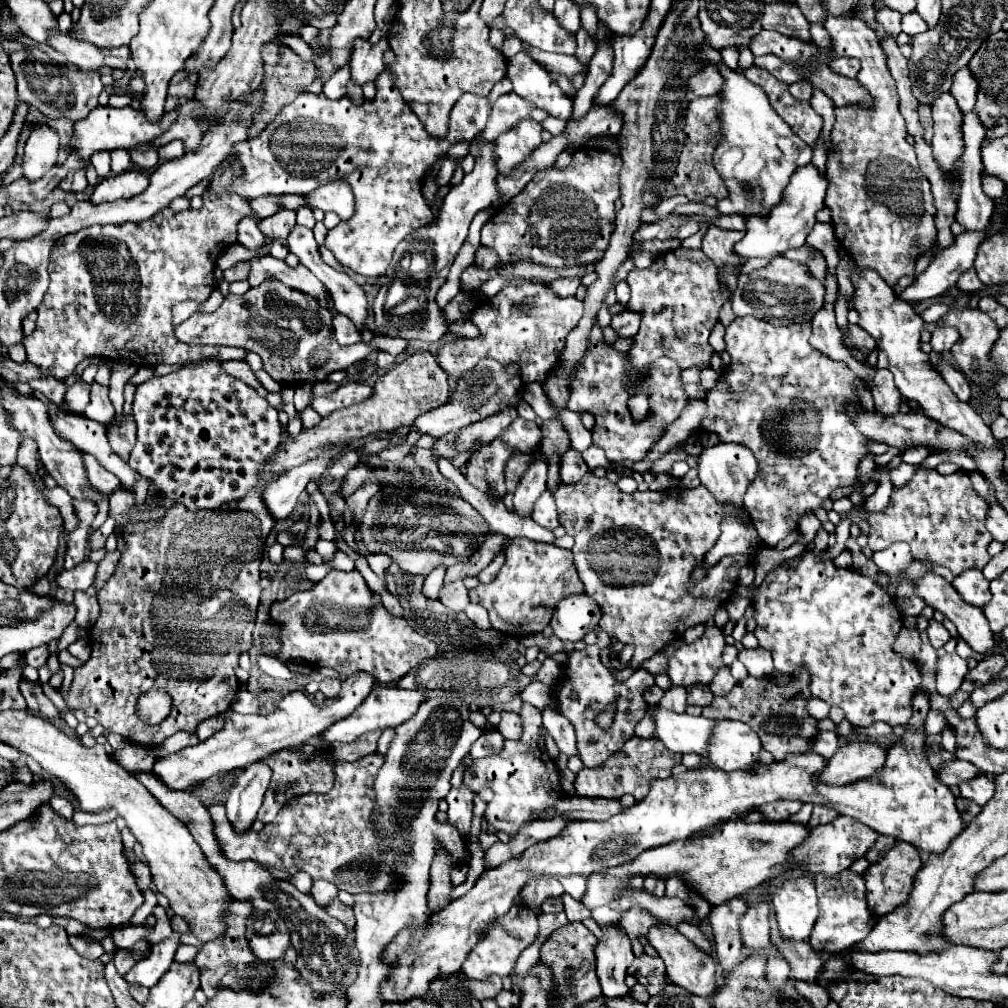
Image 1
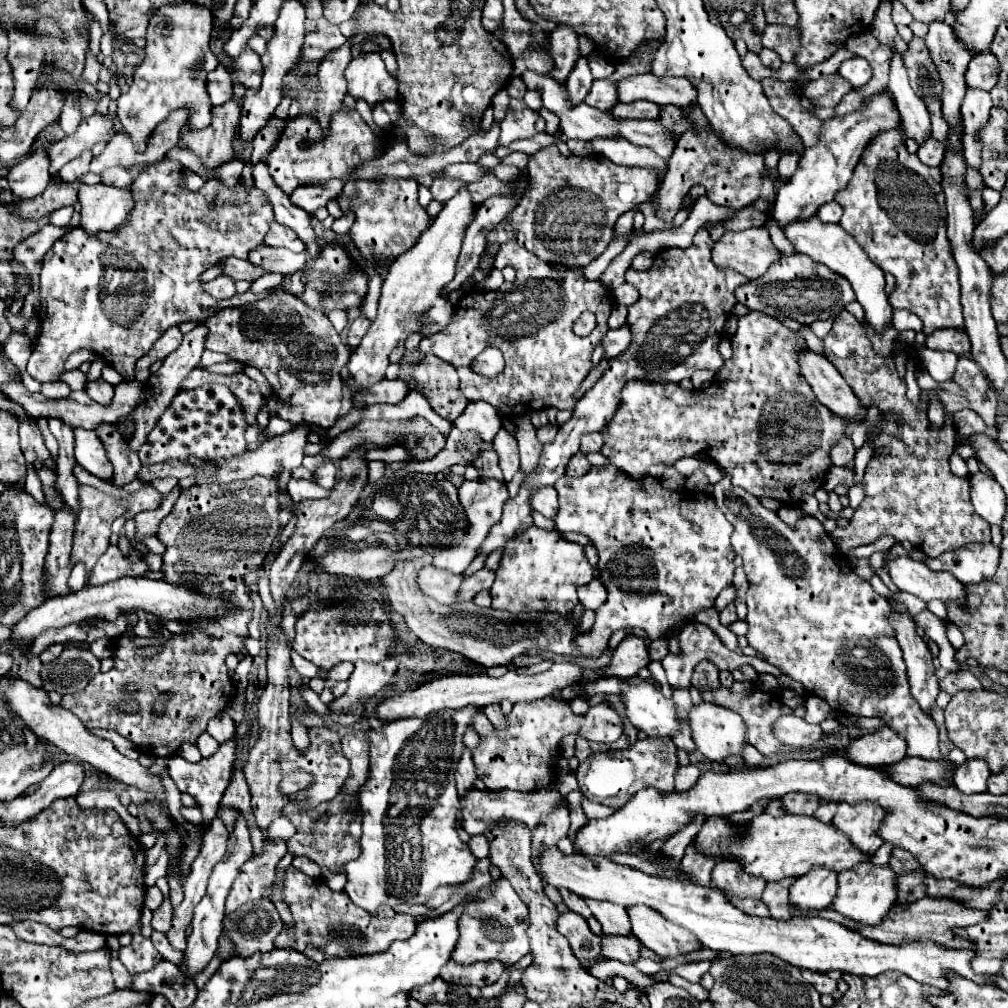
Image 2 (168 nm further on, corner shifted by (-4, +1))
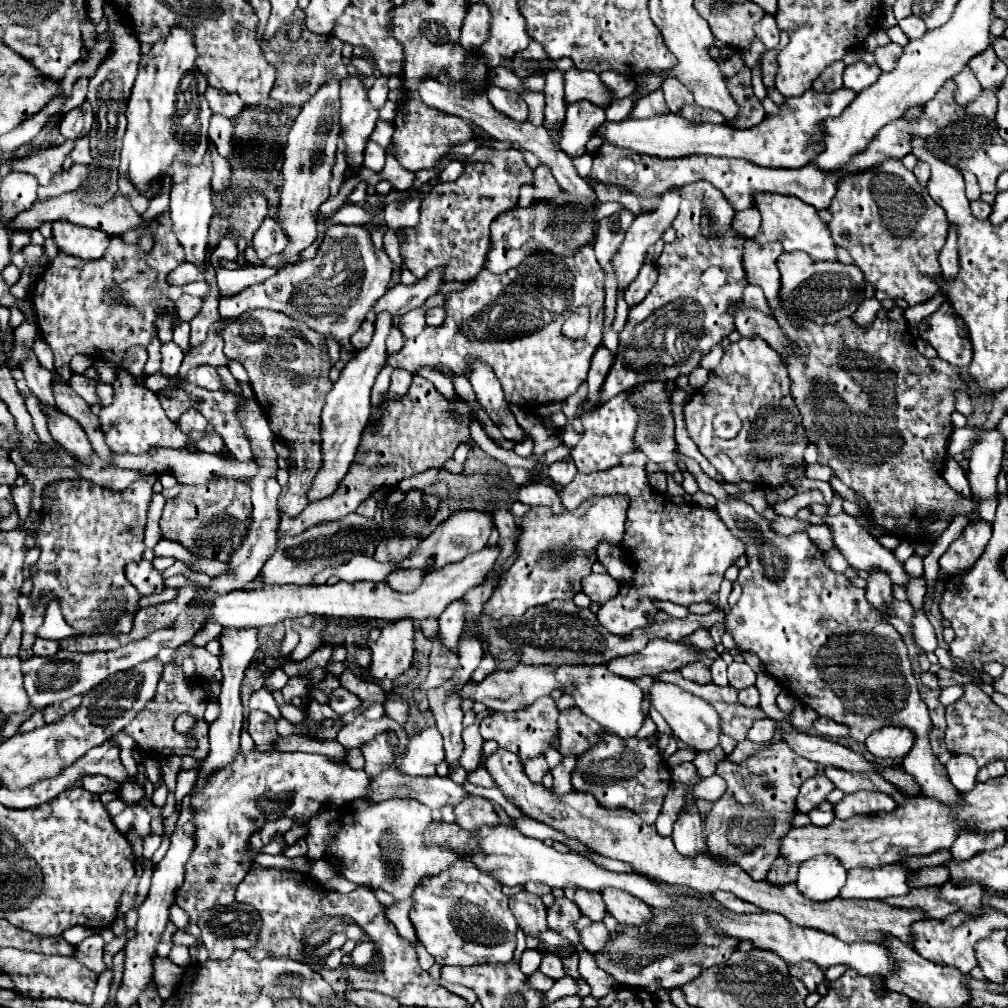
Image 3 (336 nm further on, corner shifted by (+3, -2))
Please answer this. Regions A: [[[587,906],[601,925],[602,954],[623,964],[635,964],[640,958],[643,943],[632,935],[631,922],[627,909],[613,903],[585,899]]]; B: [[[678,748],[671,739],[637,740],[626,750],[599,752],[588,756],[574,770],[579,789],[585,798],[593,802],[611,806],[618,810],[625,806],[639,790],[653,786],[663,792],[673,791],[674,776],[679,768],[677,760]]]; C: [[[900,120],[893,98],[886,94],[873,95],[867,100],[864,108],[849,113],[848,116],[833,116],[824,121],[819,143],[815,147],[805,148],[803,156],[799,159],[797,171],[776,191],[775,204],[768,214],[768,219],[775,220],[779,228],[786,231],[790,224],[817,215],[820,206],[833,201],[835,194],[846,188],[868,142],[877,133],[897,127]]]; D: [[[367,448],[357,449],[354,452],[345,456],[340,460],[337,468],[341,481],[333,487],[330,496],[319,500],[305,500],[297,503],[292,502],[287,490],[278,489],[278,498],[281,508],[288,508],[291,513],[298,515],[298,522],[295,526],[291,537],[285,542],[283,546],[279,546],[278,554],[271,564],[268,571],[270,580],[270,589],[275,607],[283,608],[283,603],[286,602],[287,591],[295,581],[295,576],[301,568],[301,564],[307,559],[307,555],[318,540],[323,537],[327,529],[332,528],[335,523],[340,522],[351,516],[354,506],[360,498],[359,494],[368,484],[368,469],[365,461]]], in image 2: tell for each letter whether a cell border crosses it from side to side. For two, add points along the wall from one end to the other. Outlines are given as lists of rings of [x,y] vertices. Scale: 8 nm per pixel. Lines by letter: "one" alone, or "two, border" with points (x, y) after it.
A: two, border (632, 935), (617, 936), (603, 938)
B: one
C: one
D: one

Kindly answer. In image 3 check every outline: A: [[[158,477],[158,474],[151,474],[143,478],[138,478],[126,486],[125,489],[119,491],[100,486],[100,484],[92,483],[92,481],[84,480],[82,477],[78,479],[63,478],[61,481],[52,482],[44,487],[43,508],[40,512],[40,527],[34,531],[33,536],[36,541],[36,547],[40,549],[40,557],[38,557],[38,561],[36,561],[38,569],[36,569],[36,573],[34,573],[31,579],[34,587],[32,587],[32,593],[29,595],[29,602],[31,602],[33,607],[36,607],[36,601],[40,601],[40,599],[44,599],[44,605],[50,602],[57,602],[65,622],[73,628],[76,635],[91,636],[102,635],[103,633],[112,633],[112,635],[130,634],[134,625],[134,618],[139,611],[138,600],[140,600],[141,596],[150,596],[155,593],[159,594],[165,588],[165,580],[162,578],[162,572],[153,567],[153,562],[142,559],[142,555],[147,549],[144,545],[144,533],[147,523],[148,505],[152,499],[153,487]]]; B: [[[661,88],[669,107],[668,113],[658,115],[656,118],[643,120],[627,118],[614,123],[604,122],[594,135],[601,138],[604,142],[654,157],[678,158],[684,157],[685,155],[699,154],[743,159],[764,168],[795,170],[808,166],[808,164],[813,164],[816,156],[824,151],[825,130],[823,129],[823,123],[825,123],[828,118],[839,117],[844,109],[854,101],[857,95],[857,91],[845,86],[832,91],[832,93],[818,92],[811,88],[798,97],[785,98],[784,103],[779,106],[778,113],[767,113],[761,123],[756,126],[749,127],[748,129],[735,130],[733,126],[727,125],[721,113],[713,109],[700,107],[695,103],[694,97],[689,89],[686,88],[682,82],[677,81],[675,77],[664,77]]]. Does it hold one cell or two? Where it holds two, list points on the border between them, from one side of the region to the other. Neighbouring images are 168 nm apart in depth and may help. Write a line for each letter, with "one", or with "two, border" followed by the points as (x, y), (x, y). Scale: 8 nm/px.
A: two, border (142, 560), (132, 561), (125, 568), (126, 577), (141, 595)
B: two, border (669, 112), (679, 114), (693, 122), (725, 122)

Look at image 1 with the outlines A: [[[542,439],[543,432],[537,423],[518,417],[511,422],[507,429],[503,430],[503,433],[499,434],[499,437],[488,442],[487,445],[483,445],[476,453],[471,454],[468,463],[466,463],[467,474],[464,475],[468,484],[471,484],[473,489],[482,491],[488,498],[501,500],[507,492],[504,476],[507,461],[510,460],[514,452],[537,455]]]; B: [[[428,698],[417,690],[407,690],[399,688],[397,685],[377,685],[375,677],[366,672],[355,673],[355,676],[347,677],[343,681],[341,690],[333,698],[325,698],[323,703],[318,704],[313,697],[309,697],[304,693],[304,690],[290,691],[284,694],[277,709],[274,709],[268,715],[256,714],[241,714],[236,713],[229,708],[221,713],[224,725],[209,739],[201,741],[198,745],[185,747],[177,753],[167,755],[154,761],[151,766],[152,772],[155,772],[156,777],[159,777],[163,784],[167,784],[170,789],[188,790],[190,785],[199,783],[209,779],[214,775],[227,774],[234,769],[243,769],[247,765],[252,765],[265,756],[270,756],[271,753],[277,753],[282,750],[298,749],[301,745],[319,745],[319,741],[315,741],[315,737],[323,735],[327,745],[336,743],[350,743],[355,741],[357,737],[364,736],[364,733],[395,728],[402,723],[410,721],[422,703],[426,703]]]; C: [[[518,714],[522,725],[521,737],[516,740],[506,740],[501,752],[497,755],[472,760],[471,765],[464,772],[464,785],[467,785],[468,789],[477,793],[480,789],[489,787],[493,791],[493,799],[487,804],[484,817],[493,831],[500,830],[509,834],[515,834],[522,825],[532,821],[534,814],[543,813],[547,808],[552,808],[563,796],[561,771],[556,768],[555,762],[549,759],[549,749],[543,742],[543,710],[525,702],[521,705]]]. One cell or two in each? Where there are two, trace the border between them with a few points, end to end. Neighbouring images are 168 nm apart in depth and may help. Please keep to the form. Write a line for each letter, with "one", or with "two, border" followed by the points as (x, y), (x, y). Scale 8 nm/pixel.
A: one
B: two, border (377, 685), (346, 717), (333, 722), (323, 734)
C: one

